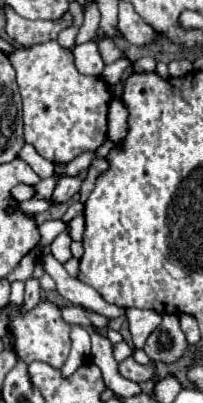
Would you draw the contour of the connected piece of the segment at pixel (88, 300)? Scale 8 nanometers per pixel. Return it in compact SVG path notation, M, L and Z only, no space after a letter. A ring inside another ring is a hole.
M44 256L44 270L56 280L58 292L68 302L72 302L76 306L82 306L82 308L88 308L92 312L98 312L106 318L116 318L116 316L124 314L124 308L108 304L92 286L72 278L54 256Z

